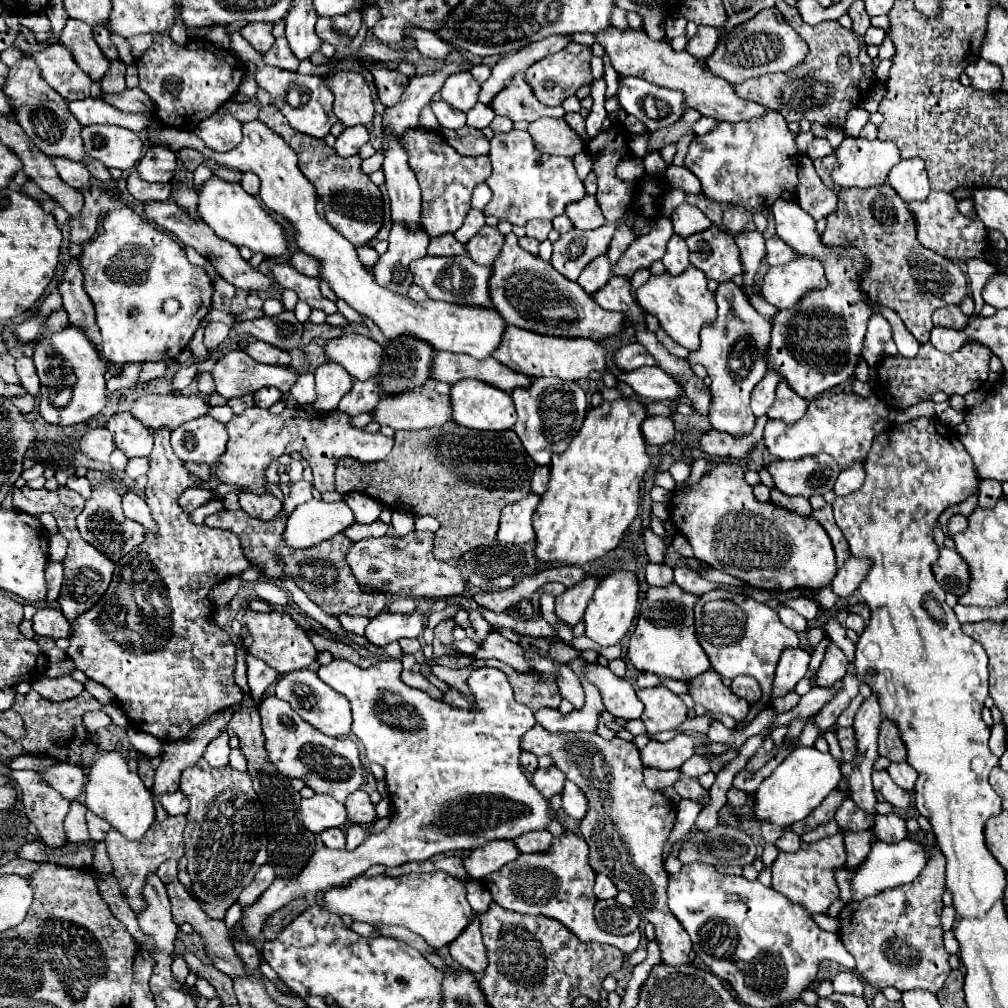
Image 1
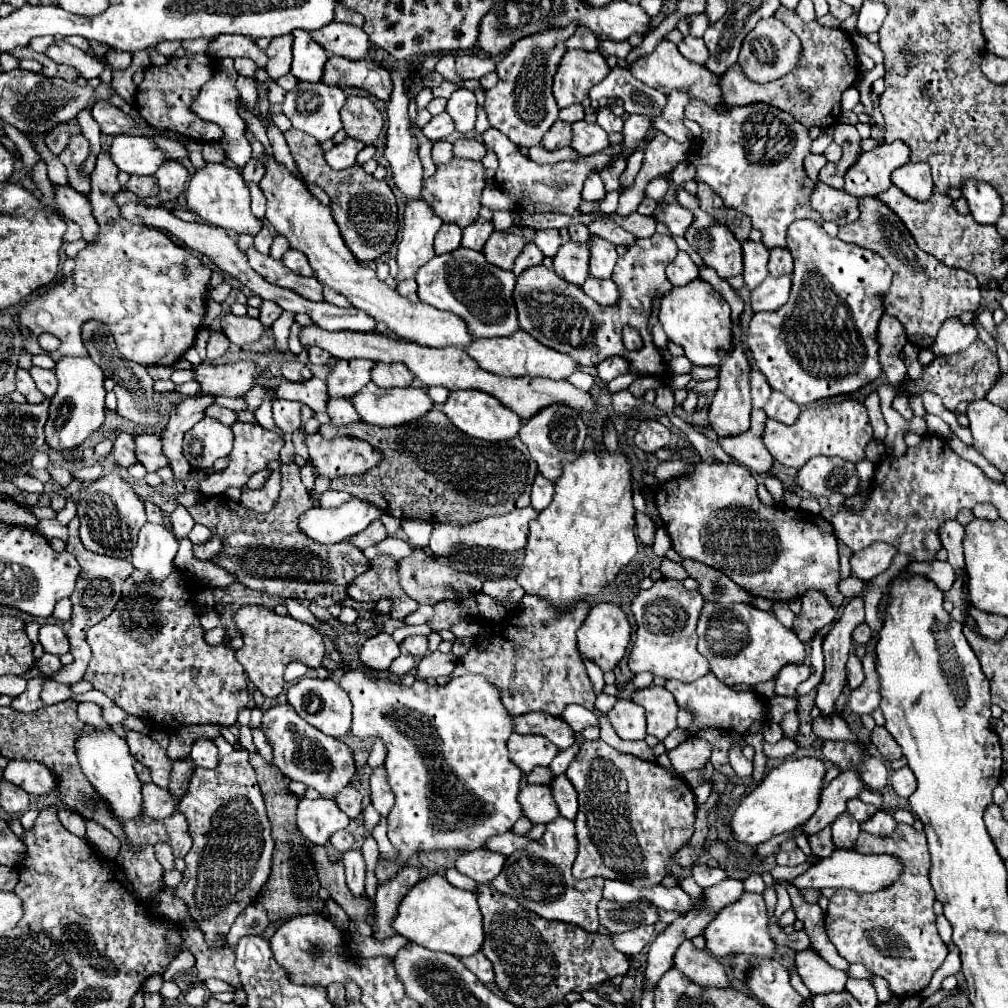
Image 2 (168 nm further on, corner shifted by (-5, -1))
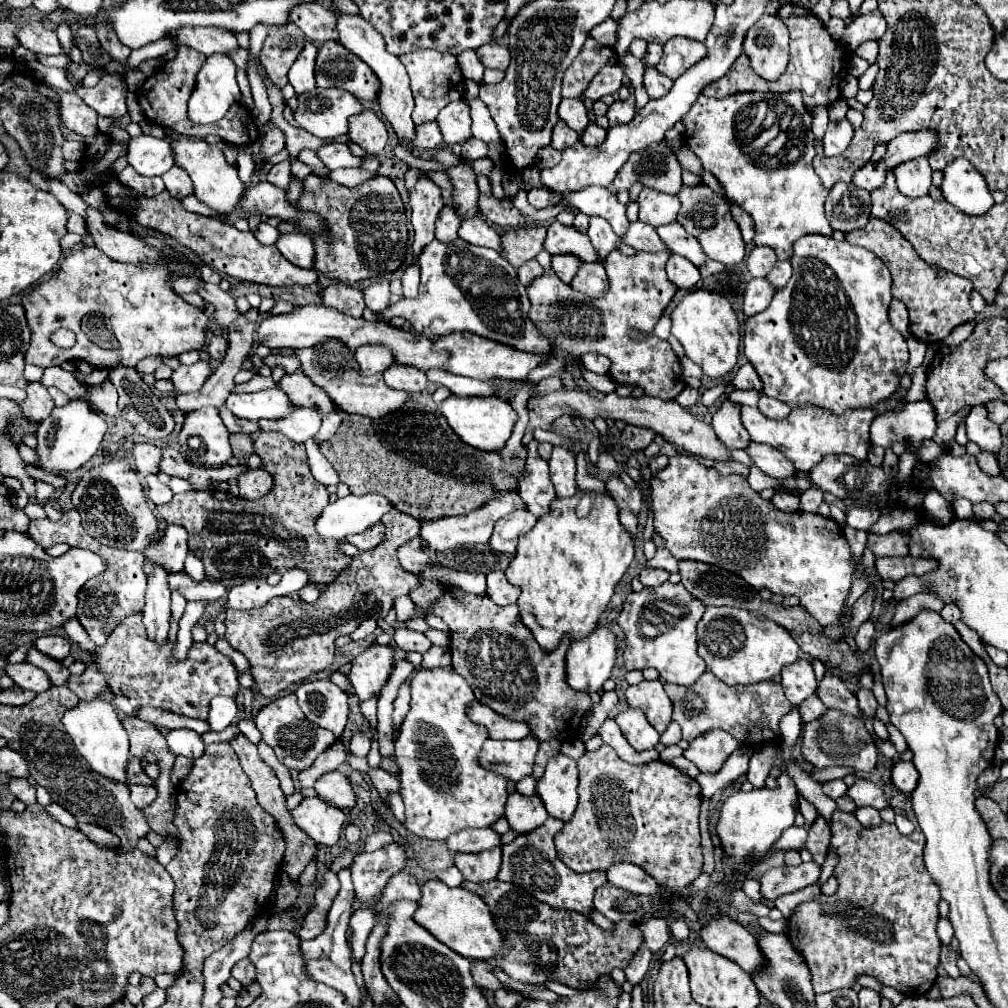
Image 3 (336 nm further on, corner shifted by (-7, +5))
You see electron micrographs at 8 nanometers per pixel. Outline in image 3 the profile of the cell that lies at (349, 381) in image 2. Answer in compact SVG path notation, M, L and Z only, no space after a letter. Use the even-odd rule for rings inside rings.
M371 345L371 347L359 347L355 351L355 361L359 363L361 375L375 375L383 373L387 367L393 365L393 355L383 345Z

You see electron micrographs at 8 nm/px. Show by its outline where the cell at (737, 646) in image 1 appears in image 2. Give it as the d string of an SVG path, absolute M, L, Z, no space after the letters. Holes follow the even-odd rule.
M705 603L697 625L699 645L697 651L709 661L711 673L717 675L725 685L759 685L775 679L781 667L805 661L805 645L797 635L781 625L773 613L761 611L753 605L719 605Z

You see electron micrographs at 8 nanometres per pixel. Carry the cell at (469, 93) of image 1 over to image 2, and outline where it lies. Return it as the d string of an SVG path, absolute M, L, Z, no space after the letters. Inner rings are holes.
M457 89L449 97L445 111L451 115L455 129L461 135L465 135L467 131L471 131L475 127L475 109L477 109L475 95L469 89Z

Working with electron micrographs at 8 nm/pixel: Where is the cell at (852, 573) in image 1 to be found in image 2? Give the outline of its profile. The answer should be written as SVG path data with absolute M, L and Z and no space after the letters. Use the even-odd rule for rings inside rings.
M873 543L869 549L861 549L851 557L851 573L859 579L871 581L885 569L889 569L891 559L895 557L895 549L889 543Z

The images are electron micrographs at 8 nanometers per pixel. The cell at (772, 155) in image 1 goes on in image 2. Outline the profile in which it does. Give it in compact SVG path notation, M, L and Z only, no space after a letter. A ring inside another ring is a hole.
M689 101L685 117L701 125L701 135L693 139L689 151L689 163L695 165L697 179L705 181L727 207L751 217L751 225L763 233L761 243L767 249L785 247L787 229L797 219L811 219L823 225L809 201L815 181L811 181L803 169L803 159L811 153L809 129L791 113L765 103L743 107L729 105L725 113L717 113L713 107L705 105L705 101ZM773 119L779 119L787 127L787 137L769 135Z

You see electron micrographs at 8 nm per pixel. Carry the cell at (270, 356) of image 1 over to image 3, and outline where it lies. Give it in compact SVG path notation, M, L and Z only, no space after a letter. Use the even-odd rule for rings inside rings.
M303 371L283 375L283 379L279 381L279 387L299 407L317 407L321 413L333 409L331 397L321 387L317 387L311 379L307 379Z

